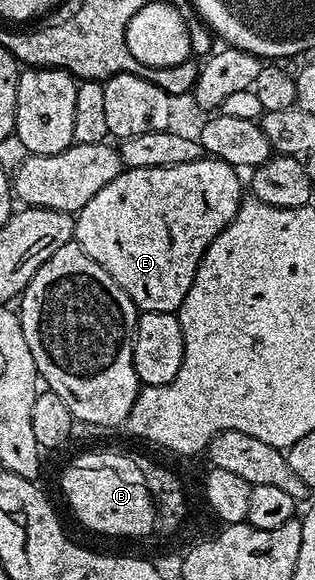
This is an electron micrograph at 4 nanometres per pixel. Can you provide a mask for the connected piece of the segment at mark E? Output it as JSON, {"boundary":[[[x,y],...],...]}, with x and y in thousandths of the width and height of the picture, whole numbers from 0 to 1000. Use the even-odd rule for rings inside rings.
{"boundary":[[[641,272],[619,279],[581,279],[581,286],[397,290],[352,314],[340,314],[340,321],[327,321],[327,328],[314,328],[314,334],[302,334],[302,341],[289,341],[289,348],[276,348],[276,355],[263,355],[257,364],[241,367],[238,419],[289,447],[314,452],[314,459],[327,459],[327,466],[340,466],[340,472],[352,472],[352,479],[365,479],[365,486],[378,486],[384,498],[410,509],[422,526],[448,538],[559,540],[581,521],[581,514],[594,514],[594,500],[606,500],[606,486],[619,479],[619,466],[632,459],[632,452],[644,445],[657,424],[670,424],[670,417],[686,407],[746,376],[752,357],[762,355],[771,343],[771,333],[765,333],[765,324],[771,331],[771,310],[762,310],[752,303],[762,303],[756,291],[743,290],[740,284],[673,272]]]}

